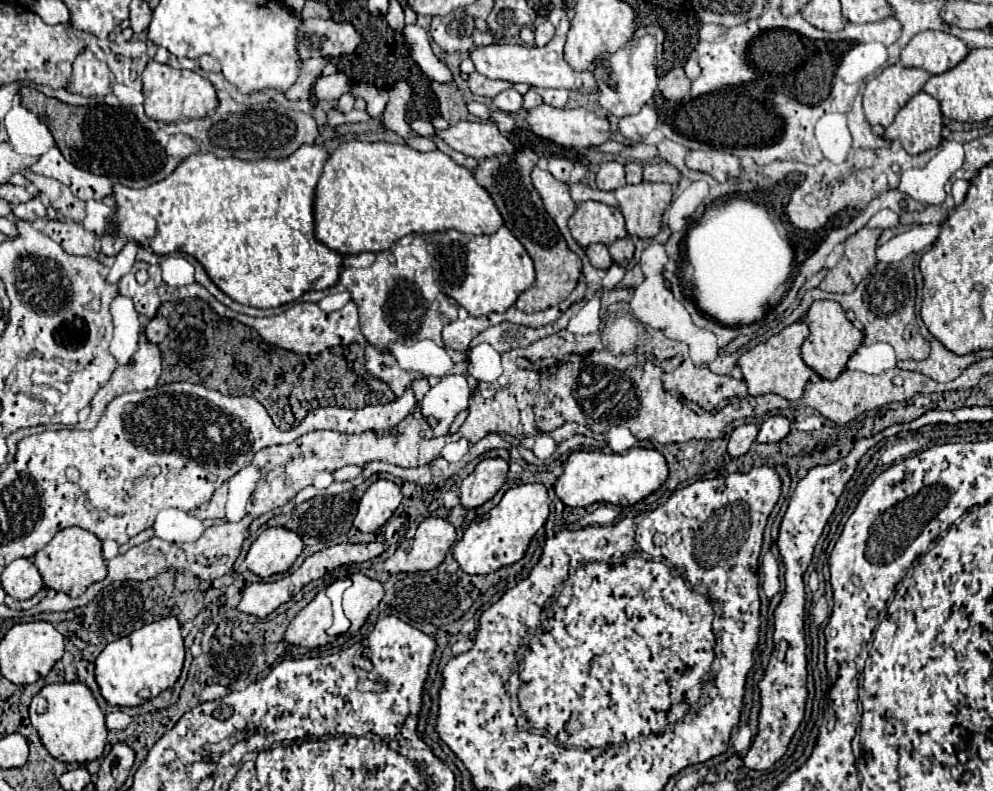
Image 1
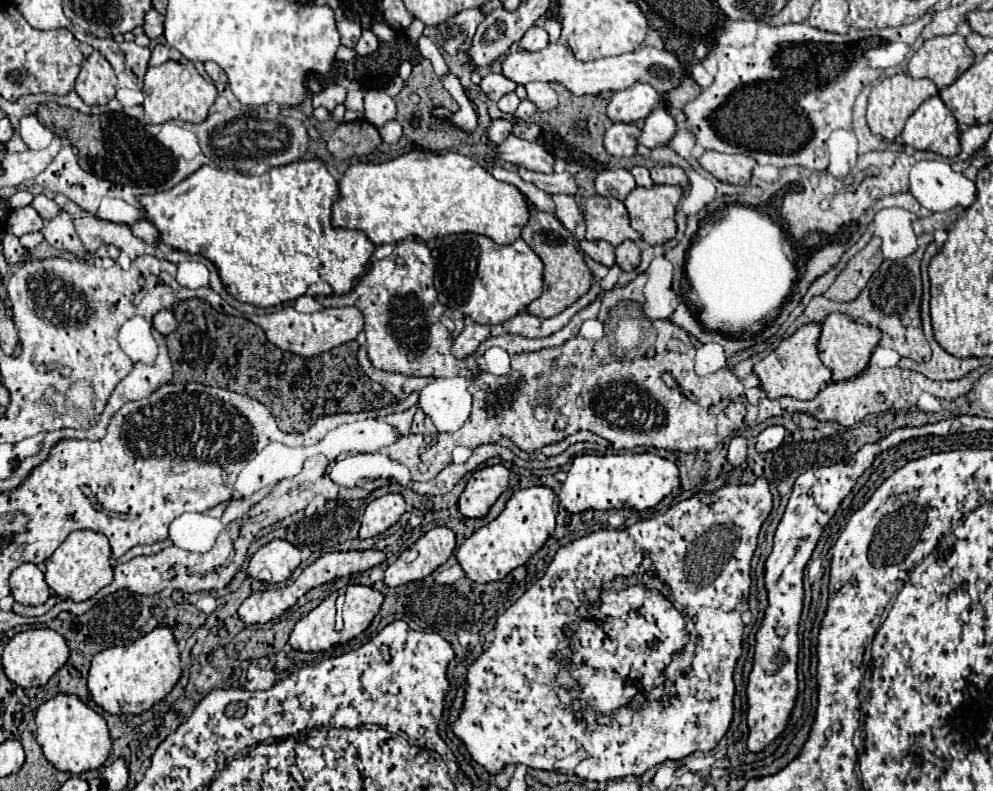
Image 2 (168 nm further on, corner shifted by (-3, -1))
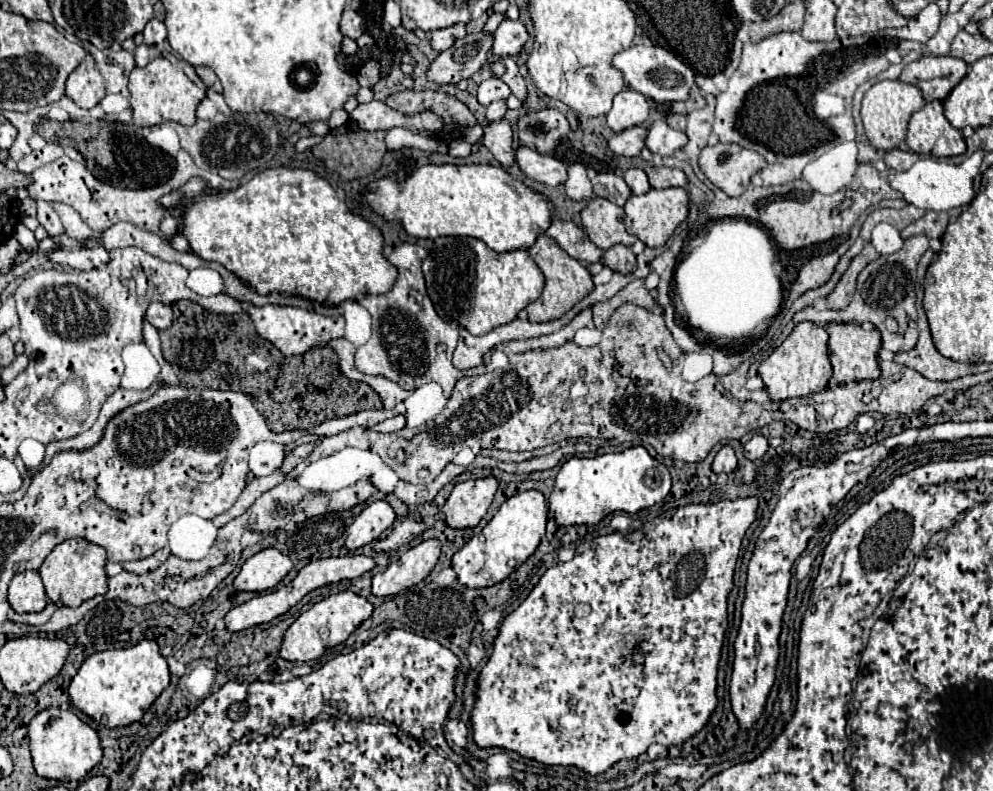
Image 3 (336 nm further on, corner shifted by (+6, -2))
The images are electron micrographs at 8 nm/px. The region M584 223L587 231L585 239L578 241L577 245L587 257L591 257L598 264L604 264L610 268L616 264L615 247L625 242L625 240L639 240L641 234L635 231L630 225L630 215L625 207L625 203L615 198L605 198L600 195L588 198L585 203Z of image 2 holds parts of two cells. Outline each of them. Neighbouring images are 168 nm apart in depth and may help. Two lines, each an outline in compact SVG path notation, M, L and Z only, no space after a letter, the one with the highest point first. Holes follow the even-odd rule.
M600 195L588 198L585 203L585 239L609 242L616 247L625 240L639 240L641 234L630 225L630 215L625 203Z
M583 239L578 241L577 245L584 255L591 257L598 264L604 264L607 268L616 264L615 247L609 242Z

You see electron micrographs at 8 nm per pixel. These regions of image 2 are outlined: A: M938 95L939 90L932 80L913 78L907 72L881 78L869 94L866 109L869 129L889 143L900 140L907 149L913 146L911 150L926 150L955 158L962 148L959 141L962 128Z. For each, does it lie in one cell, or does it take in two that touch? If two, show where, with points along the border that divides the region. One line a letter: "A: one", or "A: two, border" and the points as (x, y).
A: two, border (937, 96), (932, 95), (929, 97), (906, 120), (899, 134), (899, 139)

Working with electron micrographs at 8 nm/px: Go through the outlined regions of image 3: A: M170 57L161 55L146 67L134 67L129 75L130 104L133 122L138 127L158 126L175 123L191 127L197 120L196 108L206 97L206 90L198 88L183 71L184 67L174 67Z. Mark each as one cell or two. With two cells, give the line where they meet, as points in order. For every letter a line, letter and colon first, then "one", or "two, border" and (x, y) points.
A: one

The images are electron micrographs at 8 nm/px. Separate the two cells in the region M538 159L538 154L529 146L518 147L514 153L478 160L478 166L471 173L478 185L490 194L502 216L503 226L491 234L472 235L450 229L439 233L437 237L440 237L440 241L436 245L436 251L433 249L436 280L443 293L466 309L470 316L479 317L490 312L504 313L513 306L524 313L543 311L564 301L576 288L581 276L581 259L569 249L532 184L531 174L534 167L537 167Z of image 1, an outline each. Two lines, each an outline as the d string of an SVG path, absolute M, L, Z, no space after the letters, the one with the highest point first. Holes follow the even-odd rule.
M518 147L514 153L501 154L493 157L486 157L486 159L478 160L478 166L471 170L474 179L478 185L485 189L490 194L493 203L496 204L497 211L502 216L503 226L522 243L524 250L528 252L535 267L535 280L531 287L518 296L515 302L516 309L524 311L524 313L534 313L536 311L543 311L558 305L564 301L568 295L576 288L576 284L581 276L582 263L580 257L569 249L564 237L562 237L557 225L553 223L553 219L548 216L546 208L543 205L542 198L536 191L532 184L532 170L537 167L539 156L529 147Z
M500 226L491 234L472 235L450 229L439 233L436 251L433 249L434 275L443 293L451 298L455 304L461 305L470 316L479 317L486 313L504 313L509 307L515 306L518 296L534 283L535 267L524 246L506 226Z

